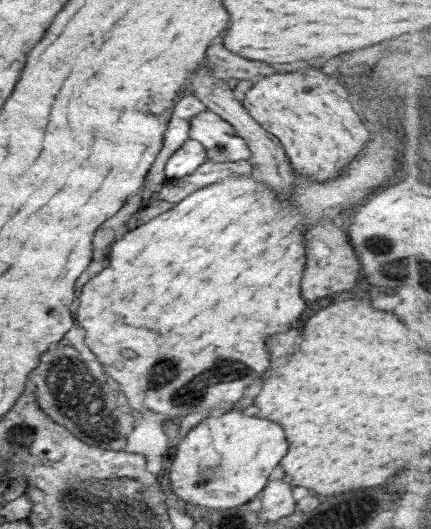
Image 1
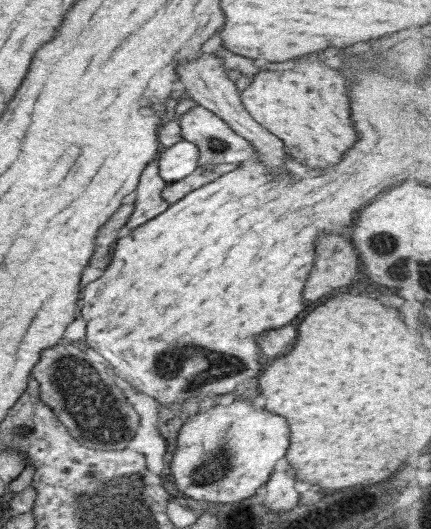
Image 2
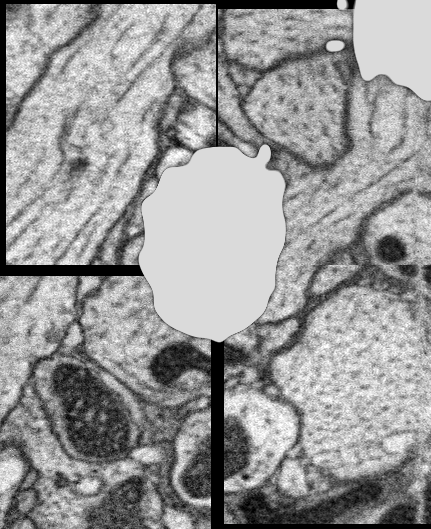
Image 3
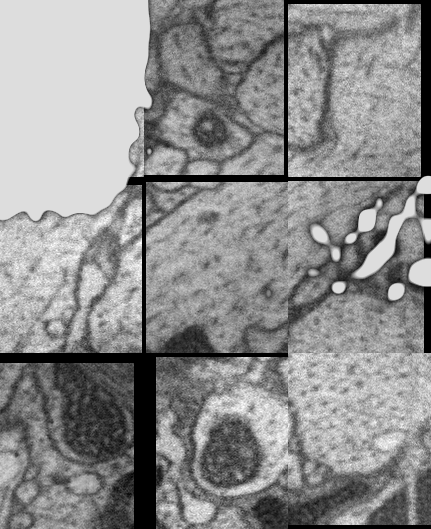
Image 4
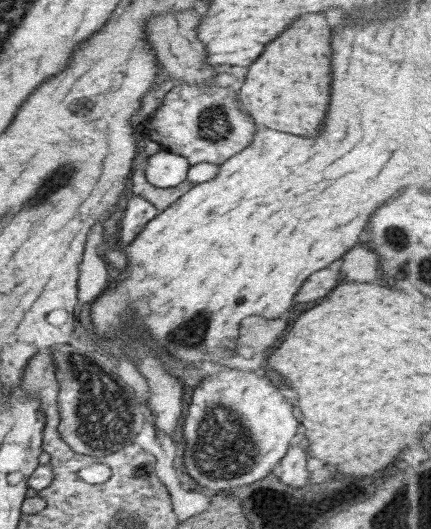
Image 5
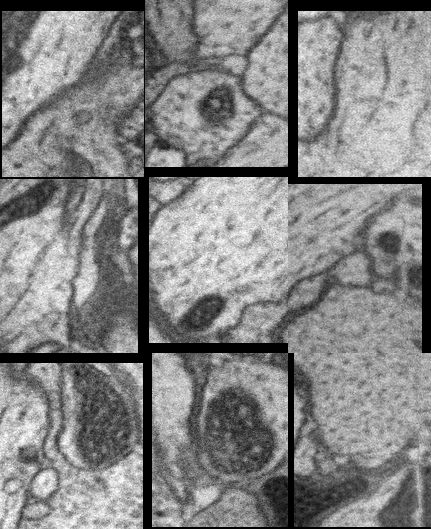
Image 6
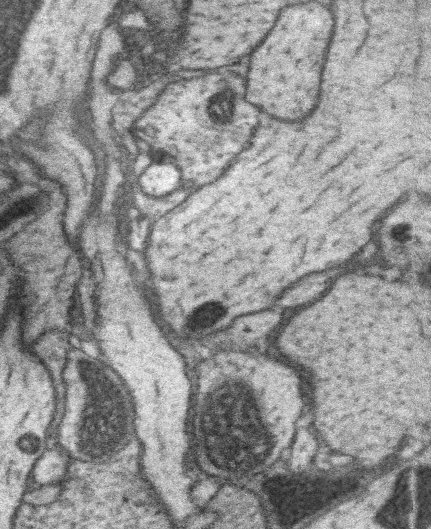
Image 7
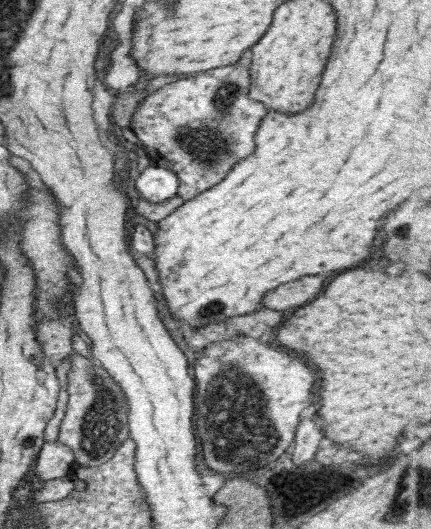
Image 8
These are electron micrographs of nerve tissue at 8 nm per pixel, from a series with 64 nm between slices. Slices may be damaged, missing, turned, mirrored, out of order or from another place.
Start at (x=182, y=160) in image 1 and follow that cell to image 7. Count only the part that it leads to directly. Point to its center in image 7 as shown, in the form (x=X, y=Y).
(x=160, y=179)

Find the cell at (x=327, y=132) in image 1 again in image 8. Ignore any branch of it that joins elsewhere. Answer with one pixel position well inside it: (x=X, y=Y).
(x=286, y=65)

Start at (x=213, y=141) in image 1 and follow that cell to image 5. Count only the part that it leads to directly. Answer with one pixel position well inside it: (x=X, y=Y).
(x=201, y=122)

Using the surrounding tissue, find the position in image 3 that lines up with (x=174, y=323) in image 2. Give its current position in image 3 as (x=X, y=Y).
(x=169, y=334)

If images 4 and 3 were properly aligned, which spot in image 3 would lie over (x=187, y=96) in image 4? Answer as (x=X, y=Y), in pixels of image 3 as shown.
(x=197, y=101)

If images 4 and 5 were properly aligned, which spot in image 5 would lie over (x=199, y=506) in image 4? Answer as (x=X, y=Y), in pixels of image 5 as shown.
(x=187, y=503)

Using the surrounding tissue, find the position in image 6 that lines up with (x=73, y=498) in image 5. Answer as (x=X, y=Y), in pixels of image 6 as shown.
(x=72, y=508)

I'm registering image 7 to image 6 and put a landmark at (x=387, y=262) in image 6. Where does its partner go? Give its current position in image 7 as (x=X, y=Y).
(x=397, y=255)

